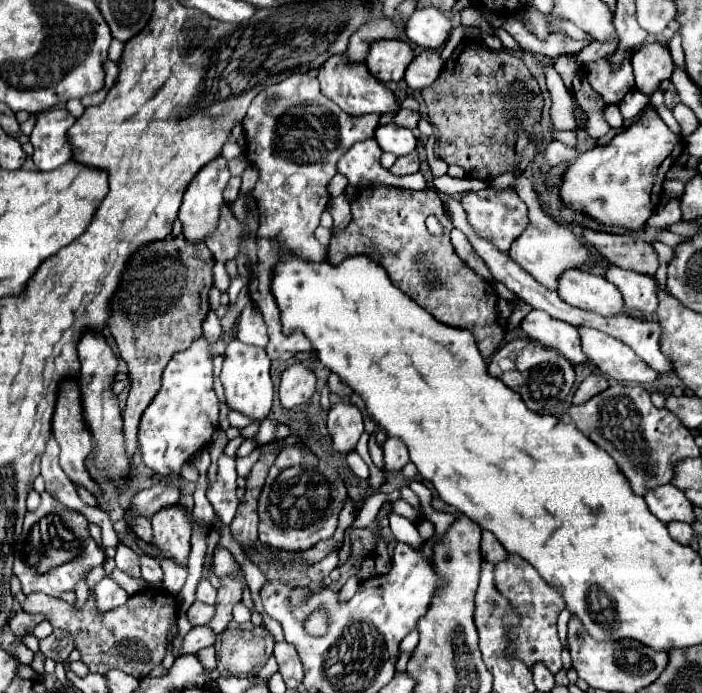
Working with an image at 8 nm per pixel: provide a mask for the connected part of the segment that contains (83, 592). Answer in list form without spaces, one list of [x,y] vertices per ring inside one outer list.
[[[81,578],[75,586],[75,594],[77,594],[77,608],[81,608],[85,604],[85,598],[89,598],[89,584],[87,584],[87,578]]]

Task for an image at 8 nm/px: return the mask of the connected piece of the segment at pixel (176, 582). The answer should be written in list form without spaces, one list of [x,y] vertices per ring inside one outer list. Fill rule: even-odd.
[[[157,556],[157,562],[161,564],[163,568],[163,586],[167,592],[173,592],[175,596],[179,594],[181,586],[185,584],[185,576],[187,576],[187,568],[185,566],[179,566],[175,560],[169,560],[169,558],[159,558]]]

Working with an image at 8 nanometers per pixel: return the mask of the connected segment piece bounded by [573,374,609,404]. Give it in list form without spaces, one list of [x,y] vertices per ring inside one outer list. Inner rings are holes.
[[[591,374],[589,378],[585,378],[585,380],[579,384],[579,388],[577,388],[575,396],[573,396],[573,404],[585,404],[585,400],[597,396],[597,394],[603,392],[607,386],[609,386],[609,384],[607,384],[607,380],[605,380],[603,376]]]

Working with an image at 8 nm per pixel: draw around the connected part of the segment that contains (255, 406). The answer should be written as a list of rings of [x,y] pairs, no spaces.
[[[237,338],[229,342],[227,352],[225,352],[223,370],[221,370],[221,384],[225,388],[227,406],[231,410],[237,410],[251,420],[267,418],[271,410],[271,402],[273,402],[273,382],[271,382],[269,366],[271,366],[271,360],[263,348],[247,346],[239,342]]]

